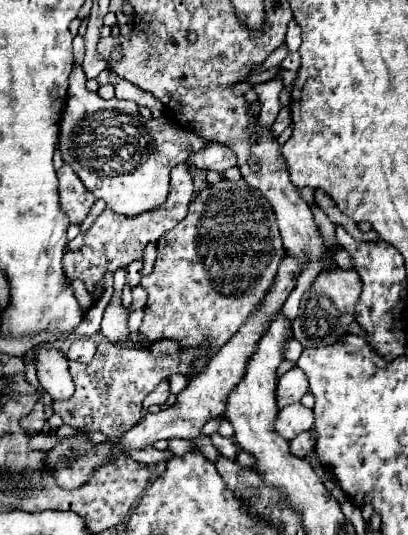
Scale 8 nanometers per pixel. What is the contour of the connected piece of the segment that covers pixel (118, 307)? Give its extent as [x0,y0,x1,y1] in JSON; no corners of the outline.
[101,269,143,346]

